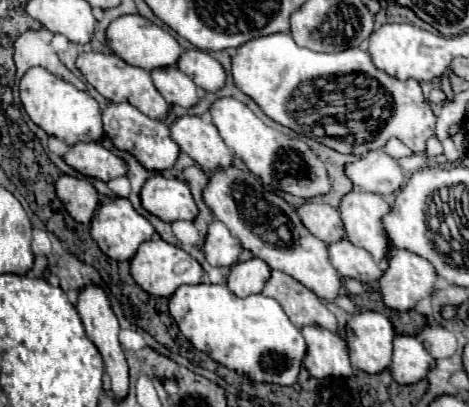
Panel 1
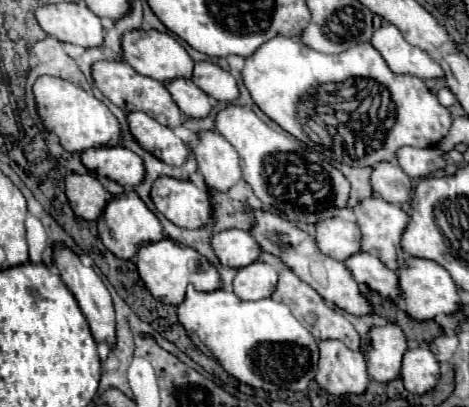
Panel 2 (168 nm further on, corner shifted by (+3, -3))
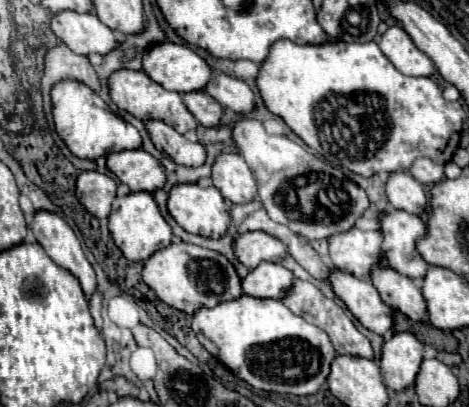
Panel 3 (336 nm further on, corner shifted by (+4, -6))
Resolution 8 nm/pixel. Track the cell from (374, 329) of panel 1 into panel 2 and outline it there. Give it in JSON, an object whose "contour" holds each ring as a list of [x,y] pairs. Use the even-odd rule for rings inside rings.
{"contour":[[[387,323],[369,331],[371,347],[367,353],[369,375],[377,381],[389,383],[399,377],[401,361],[407,351],[407,339],[399,325]]]}

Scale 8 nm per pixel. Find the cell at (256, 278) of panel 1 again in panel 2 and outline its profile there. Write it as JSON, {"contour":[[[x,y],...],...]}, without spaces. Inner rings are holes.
{"contour":[[[261,261],[241,267],[235,275],[235,281],[233,281],[235,295],[241,299],[247,299],[247,301],[271,297],[271,293],[275,291],[275,285],[277,285],[275,269],[267,263],[261,263]]]}

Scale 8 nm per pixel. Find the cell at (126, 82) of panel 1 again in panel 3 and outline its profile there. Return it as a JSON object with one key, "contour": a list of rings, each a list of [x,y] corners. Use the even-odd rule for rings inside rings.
{"contour":[[[116,70],[116,72],[112,72],[108,78],[108,88],[110,88],[112,102],[120,110],[132,114],[138,120],[162,120],[180,134],[186,134],[188,130],[196,130],[196,126],[198,126],[196,118],[188,112],[188,108],[182,102],[182,96],[178,92],[170,92],[170,90],[162,88],[160,84],[150,80],[140,70]]]}

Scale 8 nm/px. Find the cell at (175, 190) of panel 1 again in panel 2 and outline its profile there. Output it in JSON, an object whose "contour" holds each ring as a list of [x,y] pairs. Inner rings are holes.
{"contour":[[[159,177],[153,183],[151,199],[155,207],[177,227],[199,229],[211,221],[211,201],[207,189],[195,187],[191,181]]]}

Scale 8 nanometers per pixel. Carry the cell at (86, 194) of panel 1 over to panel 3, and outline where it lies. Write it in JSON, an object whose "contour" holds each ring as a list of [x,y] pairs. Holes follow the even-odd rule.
{"contour":[[[82,172],[76,178],[76,198],[92,216],[106,218],[116,198],[116,182],[100,172]]]}

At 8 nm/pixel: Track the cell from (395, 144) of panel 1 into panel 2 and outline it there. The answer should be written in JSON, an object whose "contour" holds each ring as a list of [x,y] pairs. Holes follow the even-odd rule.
{"contour":[[[401,147],[397,151],[397,163],[411,179],[423,179],[423,177],[429,177],[429,175],[445,169],[447,159],[441,149]]]}

